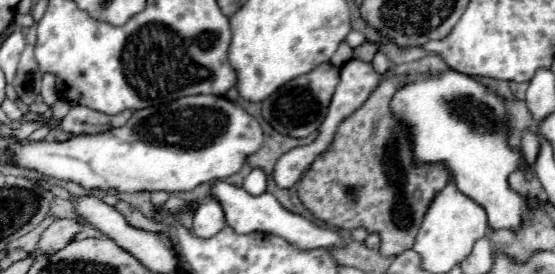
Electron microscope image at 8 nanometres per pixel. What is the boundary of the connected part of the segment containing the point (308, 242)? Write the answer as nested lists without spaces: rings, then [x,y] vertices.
[[[218,182],[212,188],[212,196],[220,200],[224,214],[226,214],[226,224],[230,228],[234,228],[240,234],[248,234],[248,232],[268,232],[268,234],[276,234],[284,240],[288,240],[292,246],[300,248],[300,250],[312,250],[312,248],[324,248],[324,250],[334,250],[334,248],[344,248],[346,240],[342,238],[342,234],[338,230],[332,228],[322,228],[318,224],[314,224],[312,220],[288,212],[286,208],[280,206],[280,202],[270,194],[264,192],[260,196],[252,196],[248,192],[244,192],[244,188],[226,184],[226,182]]]

